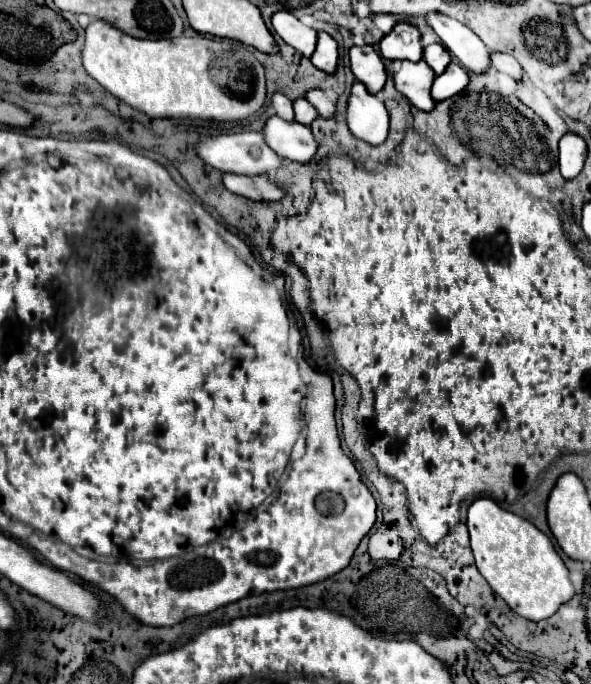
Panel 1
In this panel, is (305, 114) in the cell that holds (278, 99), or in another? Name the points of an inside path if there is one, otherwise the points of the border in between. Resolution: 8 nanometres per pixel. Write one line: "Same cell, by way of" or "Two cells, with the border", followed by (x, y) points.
Two cells, with the border (293, 100), (295, 120)

